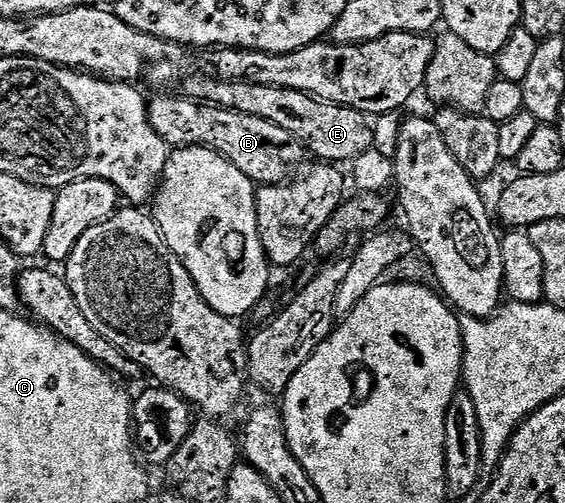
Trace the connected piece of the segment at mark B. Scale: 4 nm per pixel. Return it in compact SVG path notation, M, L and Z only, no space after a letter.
M183 95L178 96L152 96L147 107L153 131L157 131L157 135L161 135L169 147L203 145L217 151L259 187L286 182L305 158L303 142L289 135L285 127L277 127L277 123L235 113L231 109L220 109L217 105L192 101Z

